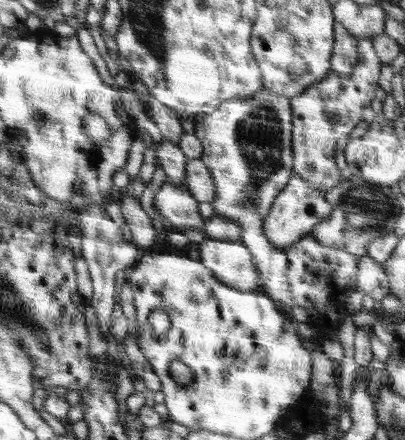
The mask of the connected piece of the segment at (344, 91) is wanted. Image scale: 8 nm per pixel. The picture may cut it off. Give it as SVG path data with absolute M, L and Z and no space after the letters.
M357 39L357 65L348 76L329 72L326 78L310 85L290 99L292 108L293 175L300 176L316 190L327 192L344 180L334 161L337 141L350 139L352 130L362 121L363 108L380 96L378 76L382 62L374 52L371 39Z

